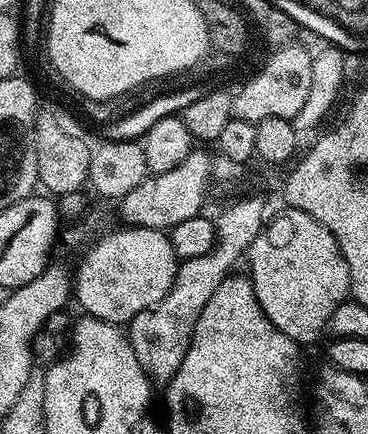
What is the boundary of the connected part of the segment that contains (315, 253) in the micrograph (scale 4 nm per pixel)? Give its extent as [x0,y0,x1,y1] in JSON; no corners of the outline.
[248,208,350,343]

